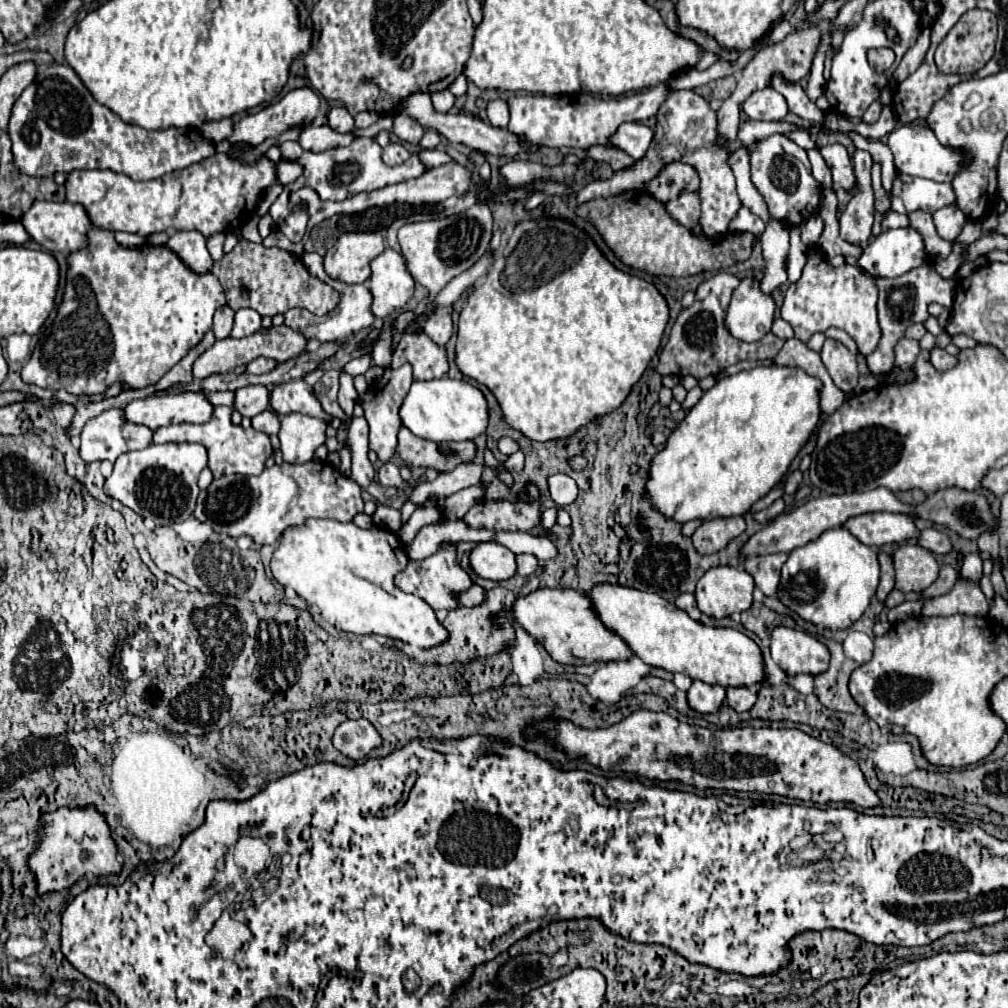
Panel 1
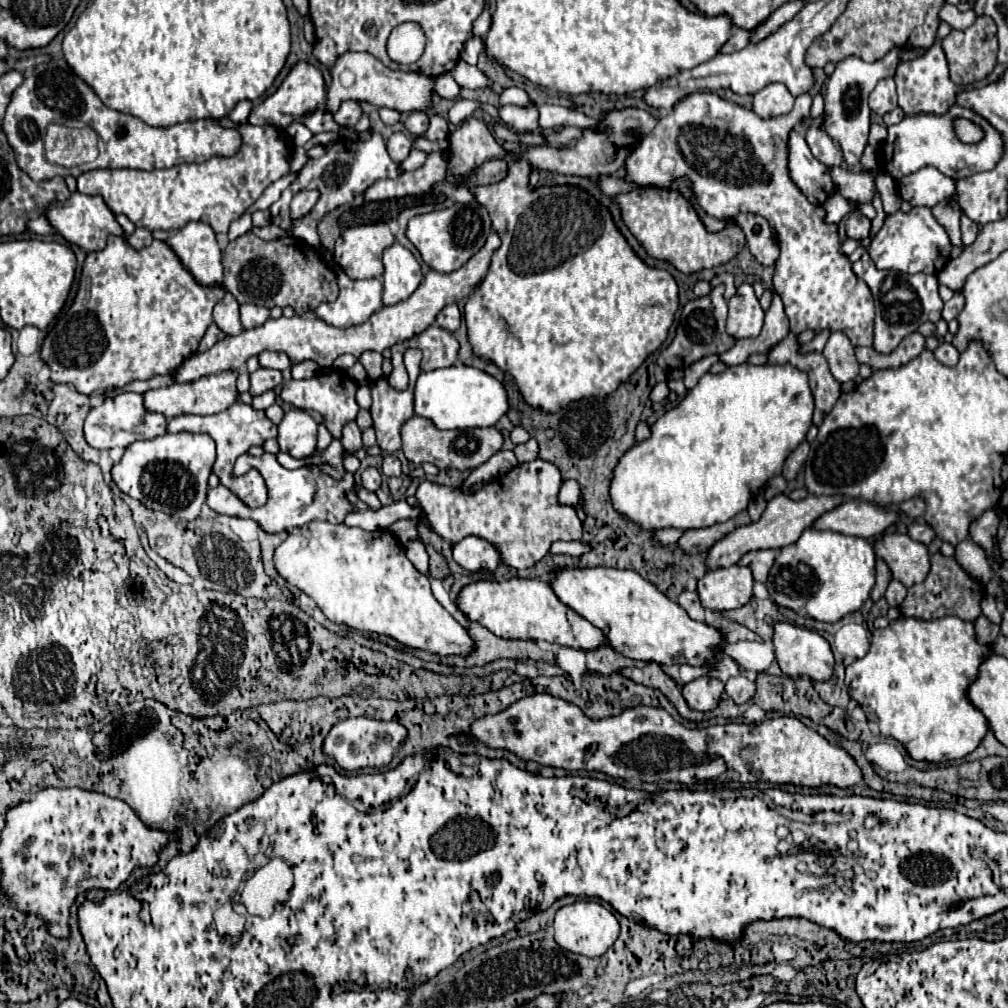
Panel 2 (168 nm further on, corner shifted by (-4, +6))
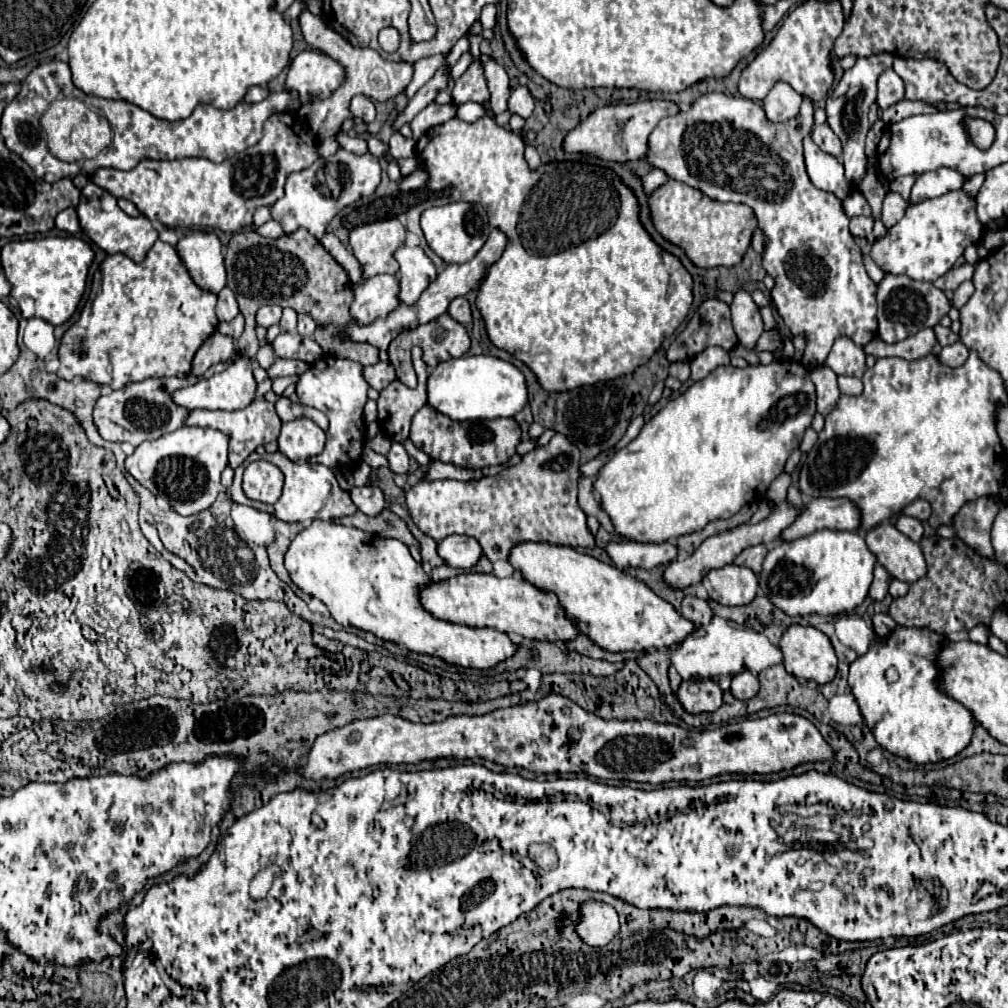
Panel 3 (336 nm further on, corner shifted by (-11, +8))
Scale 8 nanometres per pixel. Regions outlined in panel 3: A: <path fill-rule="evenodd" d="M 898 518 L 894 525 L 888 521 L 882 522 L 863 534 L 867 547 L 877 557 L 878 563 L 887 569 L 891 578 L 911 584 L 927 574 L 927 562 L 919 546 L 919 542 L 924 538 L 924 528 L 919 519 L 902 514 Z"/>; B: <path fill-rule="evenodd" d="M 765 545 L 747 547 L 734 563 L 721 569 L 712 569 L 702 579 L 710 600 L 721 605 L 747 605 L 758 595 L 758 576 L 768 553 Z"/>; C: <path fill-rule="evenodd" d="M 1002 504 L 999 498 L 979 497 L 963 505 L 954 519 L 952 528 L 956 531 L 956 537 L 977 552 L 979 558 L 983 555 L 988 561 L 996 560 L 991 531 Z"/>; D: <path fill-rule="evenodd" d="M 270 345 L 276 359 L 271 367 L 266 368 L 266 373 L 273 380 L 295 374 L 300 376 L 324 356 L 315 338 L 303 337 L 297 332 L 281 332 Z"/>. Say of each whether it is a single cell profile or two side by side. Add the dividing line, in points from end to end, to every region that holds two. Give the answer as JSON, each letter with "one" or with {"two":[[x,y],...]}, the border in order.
{"A":{"two":[[893,526],[906,534],[918,543]]},"B":{"two":[[733,563],[750,568],[757,576]]},"C":"one","D":{"two":[[276,358],[304,360],[309,366]]}}

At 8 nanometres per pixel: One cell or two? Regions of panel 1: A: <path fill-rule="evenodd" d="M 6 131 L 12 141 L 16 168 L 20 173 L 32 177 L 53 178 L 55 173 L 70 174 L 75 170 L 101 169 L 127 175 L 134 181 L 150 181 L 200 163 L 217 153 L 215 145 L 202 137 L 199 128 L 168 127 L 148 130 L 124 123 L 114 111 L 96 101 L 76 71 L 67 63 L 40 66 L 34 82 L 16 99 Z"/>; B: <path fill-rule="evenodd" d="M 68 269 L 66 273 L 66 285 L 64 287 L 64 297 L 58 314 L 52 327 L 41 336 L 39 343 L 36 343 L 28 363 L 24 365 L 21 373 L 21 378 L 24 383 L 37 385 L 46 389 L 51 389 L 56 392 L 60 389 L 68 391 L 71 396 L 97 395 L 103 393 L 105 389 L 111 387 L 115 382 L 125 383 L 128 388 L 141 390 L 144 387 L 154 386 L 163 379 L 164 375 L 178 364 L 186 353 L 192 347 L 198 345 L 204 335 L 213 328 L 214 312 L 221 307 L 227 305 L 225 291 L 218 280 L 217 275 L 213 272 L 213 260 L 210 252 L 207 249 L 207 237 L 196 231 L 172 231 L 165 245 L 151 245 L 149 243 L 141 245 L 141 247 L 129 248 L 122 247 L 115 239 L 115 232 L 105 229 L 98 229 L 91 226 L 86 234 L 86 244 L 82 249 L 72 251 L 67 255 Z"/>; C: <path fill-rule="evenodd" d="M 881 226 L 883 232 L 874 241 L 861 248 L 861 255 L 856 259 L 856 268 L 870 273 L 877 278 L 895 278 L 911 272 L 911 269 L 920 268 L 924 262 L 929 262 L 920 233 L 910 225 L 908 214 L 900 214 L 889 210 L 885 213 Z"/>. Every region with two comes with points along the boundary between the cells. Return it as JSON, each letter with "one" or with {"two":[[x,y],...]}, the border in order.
{"A":"one","B":{"two":[[165,245],[196,272],[212,272]]},"C":{"two":[[911,226],[897,228],[883,230]]}}

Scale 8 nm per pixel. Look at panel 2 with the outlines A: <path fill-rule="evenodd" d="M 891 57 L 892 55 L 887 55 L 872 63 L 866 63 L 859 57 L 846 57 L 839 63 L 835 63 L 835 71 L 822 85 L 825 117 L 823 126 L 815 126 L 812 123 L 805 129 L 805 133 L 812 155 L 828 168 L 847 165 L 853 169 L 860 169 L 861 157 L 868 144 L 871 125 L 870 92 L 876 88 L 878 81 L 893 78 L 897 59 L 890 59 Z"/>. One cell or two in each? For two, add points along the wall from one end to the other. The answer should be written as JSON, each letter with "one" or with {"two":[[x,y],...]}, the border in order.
{"A":{"two":[[823,126],[824,131],[838,147],[844,164]]}}

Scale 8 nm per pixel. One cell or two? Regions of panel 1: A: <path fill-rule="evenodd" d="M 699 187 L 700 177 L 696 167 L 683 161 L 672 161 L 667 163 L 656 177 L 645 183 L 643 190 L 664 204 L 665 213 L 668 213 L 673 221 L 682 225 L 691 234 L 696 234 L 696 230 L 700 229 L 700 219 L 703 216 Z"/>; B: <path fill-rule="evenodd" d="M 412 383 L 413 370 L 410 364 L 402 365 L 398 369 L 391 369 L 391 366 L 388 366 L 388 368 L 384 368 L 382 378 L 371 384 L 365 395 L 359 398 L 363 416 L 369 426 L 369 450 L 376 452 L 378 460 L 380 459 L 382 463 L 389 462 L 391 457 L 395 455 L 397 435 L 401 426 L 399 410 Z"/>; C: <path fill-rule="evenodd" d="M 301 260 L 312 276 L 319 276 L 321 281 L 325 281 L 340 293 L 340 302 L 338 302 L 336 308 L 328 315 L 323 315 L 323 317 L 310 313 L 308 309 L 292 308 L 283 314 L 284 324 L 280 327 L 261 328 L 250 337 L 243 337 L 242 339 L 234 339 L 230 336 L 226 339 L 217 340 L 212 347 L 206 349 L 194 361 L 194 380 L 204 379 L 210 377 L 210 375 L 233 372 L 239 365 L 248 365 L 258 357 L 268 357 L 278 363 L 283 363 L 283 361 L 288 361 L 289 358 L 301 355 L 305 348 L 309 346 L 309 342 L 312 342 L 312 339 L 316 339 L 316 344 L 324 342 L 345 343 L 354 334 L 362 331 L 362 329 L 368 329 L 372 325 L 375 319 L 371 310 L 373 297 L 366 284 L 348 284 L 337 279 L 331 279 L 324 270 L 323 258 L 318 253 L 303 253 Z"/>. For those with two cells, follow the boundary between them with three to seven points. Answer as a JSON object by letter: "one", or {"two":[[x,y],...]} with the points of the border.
{"A":{"two":[[698,190],[685,189],[676,197],[663,203]]},"B":"one","C":{"two":[[283,324],[297,330],[308,342]]}}

